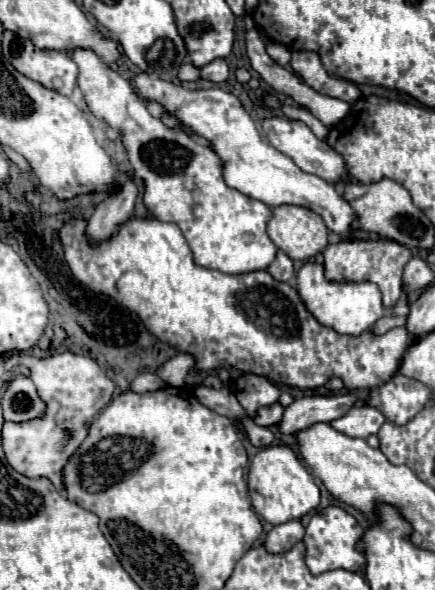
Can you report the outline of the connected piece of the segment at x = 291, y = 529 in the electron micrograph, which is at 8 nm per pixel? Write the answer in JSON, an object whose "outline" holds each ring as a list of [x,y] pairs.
{"outline":[[[290,520],[280,526],[274,526],[266,536],[266,550],[272,554],[280,554],[290,550],[298,540],[304,538],[304,526],[300,520]]]}

